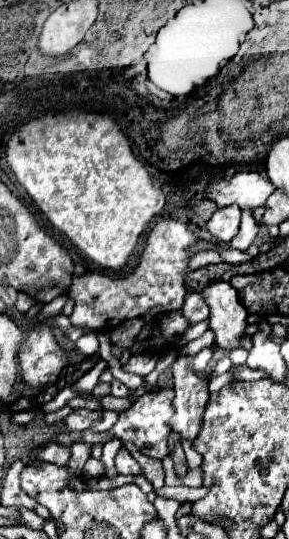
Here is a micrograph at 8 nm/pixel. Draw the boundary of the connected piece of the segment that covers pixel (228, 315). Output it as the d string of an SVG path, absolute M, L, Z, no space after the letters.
M212 281L202 289L210 309L210 329L216 333L216 345L222 349L250 349L250 337L244 337L248 313L236 299L236 289L228 281Z

